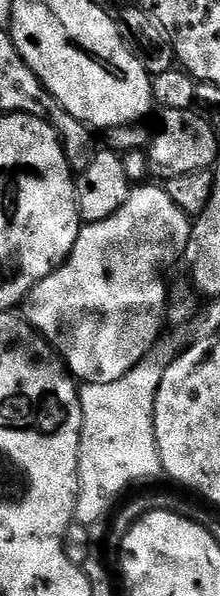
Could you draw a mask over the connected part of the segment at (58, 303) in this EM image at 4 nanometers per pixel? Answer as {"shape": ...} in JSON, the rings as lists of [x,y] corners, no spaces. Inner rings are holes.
{"shape":[[[137,184],[132,187],[127,196],[127,200],[123,204],[123,208],[119,208],[119,212],[112,214],[107,220],[99,220],[82,225],[79,236],[75,240],[75,248],[71,248],[69,259],[65,264],[57,270],[51,271],[41,283],[29,293],[29,297],[23,303],[23,317],[37,333],[45,337],[45,341],[57,351],[62,362],[65,363],[70,374],[78,383],[84,384],[111,384],[111,380],[119,380],[119,376],[127,376],[127,372],[131,372],[131,368],[135,368],[135,364],[139,364],[139,360],[143,360],[143,356],[147,356],[147,352],[151,352],[151,348],[161,337],[163,327],[167,322],[167,286],[165,290],[165,269],[172,262],[181,262],[187,244],[189,243],[189,232],[191,229],[190,215],[183,213],[179,208],[179,204],[175,204],[175,200],[171,200],[171,196],[167,196],[167,192],[160,185],[149,186],[150,184]]]}

